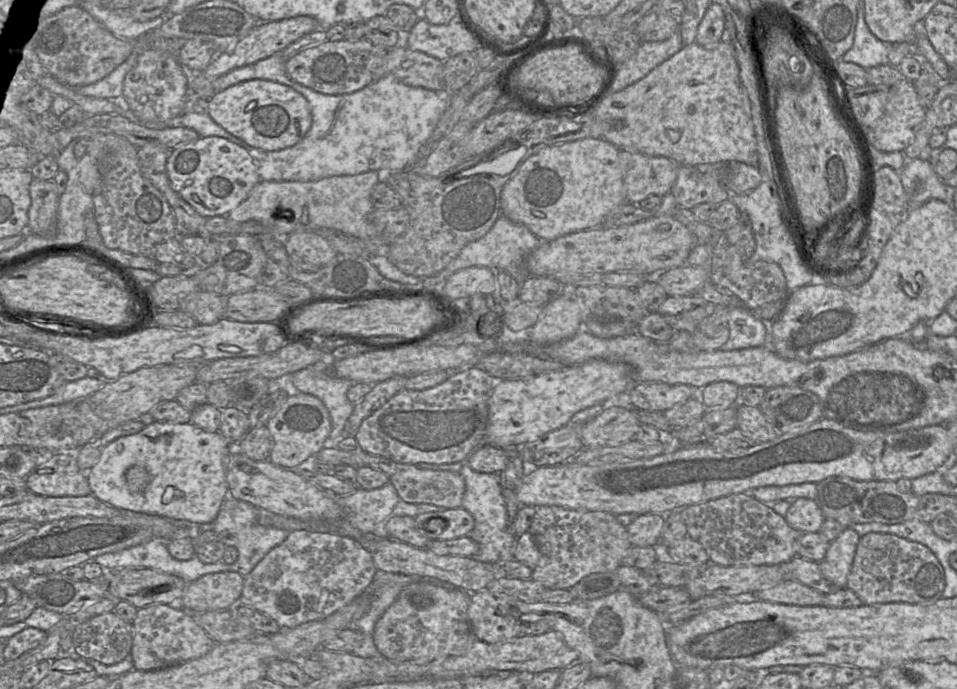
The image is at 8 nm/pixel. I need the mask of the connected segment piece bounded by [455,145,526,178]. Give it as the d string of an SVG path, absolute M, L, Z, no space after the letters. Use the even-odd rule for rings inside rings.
M524 145L504 146L509 149L488 162L482 162L455 174L455 178L463 178L476 174L488 174L504 176L513 172L516 168L519 169L522 164L520 160L526 153ZM517 148L517 153L516 153Z

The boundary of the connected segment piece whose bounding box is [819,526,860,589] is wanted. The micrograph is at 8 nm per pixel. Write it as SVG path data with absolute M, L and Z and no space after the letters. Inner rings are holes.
M850 526L844 528L842 533L830 543L824 559L819 562L823 576L838 589L843 589L847 586L848 575L852 568L859 539L860 535Z

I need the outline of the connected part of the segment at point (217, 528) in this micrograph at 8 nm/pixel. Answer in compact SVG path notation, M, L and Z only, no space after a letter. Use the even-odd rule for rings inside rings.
M228 486L228 495L226 496L225 501L223 502L220 511L217 515L217 518L210 523L204 523L197 526L197 532L207 532L213 531L219 542L222 542L226 546L233 546L238 550L238 558L233 564L226 564L223 560L216 563L206 563L208 566L216 566L217 568L225 569L225 571L238 572L242 576L247 576L255 566L265 557L265 555L274 547L280 545L286 540L289 536L289 531L278 529L274 527L266 527L257 523L257 515L259 514L259 509L255 506L241 500L233 498L229 494Z

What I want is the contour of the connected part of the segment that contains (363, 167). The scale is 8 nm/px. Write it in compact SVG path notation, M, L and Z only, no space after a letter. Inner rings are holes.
M275 54L254 64L234 69L218 77L213 87L215 94L227 88L249 80L266 80L288 86L301 94L308 102L312 116L311 128L296 145L279 151L264 151L249 146L239 138L228 133L216 124L206 111L184 113L174 126L192 129L202 138L221 137L244 148L252 157L259 177L264 181L313 181L331 176L357 175L368 171L399 172L420 162L421 148L431 137L437 123L447 107L447 96L443 93L410 87L392 75L386 75L363 89L345 95L323 95L294 82L285 69L286 60Z

